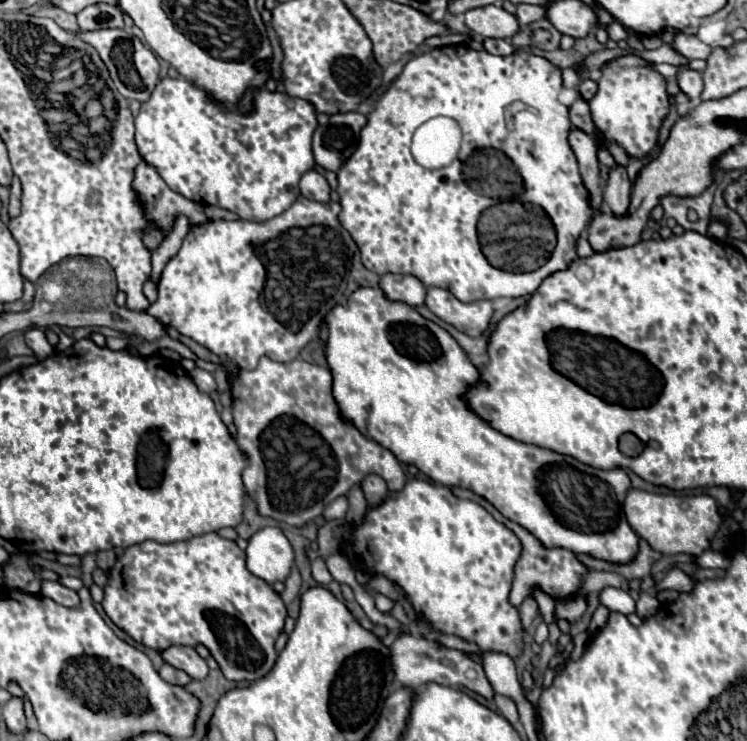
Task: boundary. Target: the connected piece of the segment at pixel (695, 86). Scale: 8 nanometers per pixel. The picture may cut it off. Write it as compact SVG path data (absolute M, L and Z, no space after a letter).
M683 70L677 74L677 80L679 80L679 88L691 98L699 98L701 92L703 92L703 80L701 80L701 74L695 72L695 70Z

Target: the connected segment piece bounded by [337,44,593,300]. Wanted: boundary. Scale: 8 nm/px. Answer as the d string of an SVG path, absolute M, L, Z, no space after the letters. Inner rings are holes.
M455 44L455 46L433 48L421 54L419 58L409 60L403 72L391 84L391 88L381 96L375 110L369 114L369 124L361 132L361 140L355 154L337 172L337 180L339 180L337 192L341 196L341 206L343 206L339 220L357 242L365 268L377 274L389 274L389 272L413 274L419 280L423 280L425 286L447 288L459 300L495 300L501 296L507 298L527 296L533 294L535 288L539 288L539 284L547 276L567 268L567 264L571 264L577 258L575 242L583 232L583 228L587 226L587 220L593 212L591 206L587 204L589 196L587 190L583 188L577 160L568 142L572 129L569 110L557 100L561 88L563 88L561 70L553 66L549 60L527 52L493 56L485 50L471 50L465 44ZM515 100L521 100L537 110L541 118L541 150L537 146L537 138L529 138L531 140L529 146L523 142L521 144L511 142L513 138L509 138L507 134L509 130L505 126L503 110ZM435 116L451 116L457 122L461 122L463 150L459 150L459 154L460 151L471 152L471 148L479 148L479 146L504 152L523 176L525 192L518 198L522 202L539 204L551 216L557 230L557 246L551 260L545 262L539 270L523 272L523 274L499 272L497 268L491 268L487 260L483 260L483 252L479 252L479 238L475 236L475 220L479 220L479 212L495 205L497 200L479 196L471 192L471 188L467 188L467 183L462 177L463 162L458 159L459 154L453 160L453 164L443 170L425 170L423 166L415 164L411 156L411 136L417 126L421 126L423 122Z

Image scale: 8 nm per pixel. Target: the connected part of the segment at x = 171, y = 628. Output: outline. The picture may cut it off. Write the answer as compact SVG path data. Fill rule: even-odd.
M217 532L173 544L145 540L125 548L123 556L117 558L115 568L121 578L119 582L107 582L101 606L113 624L135 642L157 652L163 652L169 646L195 648L197 644L203 644L217 660L225 678L235 682L259 680L259 676L265 676L273 668L277 660L275 638L283 630L287 610L273 586L247 570L245 552L233 540L221 538Z

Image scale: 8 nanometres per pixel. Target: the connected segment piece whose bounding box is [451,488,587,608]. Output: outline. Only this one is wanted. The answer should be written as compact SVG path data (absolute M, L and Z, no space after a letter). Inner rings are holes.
M451 488L451 492L453 492L457 498L465 498L465 500L471 500L471 502L477 502L479 506L483 506L495 520L499 520L501 524L505 524L505 526L521 540L521 556L519 556L519 560L517 560L517 564L515 564L515 578L513 578L513 586L511 586L511 592L509 592L509 604L511 604L511 606L519 608L521 602L525 600L525 596L529 596L529 594L533 592L533 586L539 586L543 592L551 594L553 598L569 598L569 596L573 596L573 594L577 592L579 582L581 582L583 574L587 572L587 568L575 558L573 552L567 552L567 550L563 550L563 548L551 548L551 550L549 550L549 548L543 548L543 546L539 544L539 540L535 540L535 538L533 538L529 532L525 532L519 524L503 518L503 514L501 514L497 508L493 508L485 498L477 496L477 494L469 492L469 490Z

